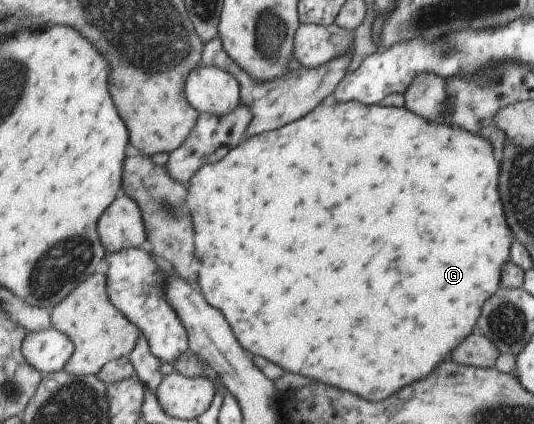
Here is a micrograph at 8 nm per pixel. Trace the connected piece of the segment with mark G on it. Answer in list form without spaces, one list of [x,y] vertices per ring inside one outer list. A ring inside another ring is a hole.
[[[328,96],[328,97],[327,97],[327,98],[326,98],[326,99],[325,99],[325,100],[324,100],[324,101],[323,101],[323,102],[322,102],[322,103],[321,103],[321,104],[319,104],[319,105],[317,105],[317,106],[316,106],[316,107],[315,107],[315,108],[313,108],[313,109],[312,109],[312,110],[311,110],[311,111],[310,111],[310,112],[309,112],[309,113],[307,113],[307,115],[306,115],[306,116],[303,116],[303,117],[302,117],[302,118],[299,118],[299,119],[298,119],[298,120],[295,120],[295,121],[294,121],[294,122],[291,122],[291,123],[290,123],[290,124],[285,124],[285,125],[282,125],[282,127],[281,127],[281,128],[277,128],[277,129],[276,129],[276,130],[271,130],[271,131],[270,131],[270,132],[263,132],[263,133],[260,133],[260,134],[259,134],[259,135],[257,135],[257,136],[251,136],[251,137],[248,137],[248,138],[245,138],[245,139],[242,139],[242,140],[241,140],[241,141],[240,141],[240,142],[239,142],[239,143],[238,143],[238,144],[237,144],[237,145],[236,145],[236,146],[235,146],[235,147],[234,147],[234,148],[233,148],[233,149],[230,149],[230,150],[229,150],[229,151],[228,151],[228,152],[227,152],[227,153],[226,153],[226,154],[225,154],[225,155],[224,155],[224,156],[223,156],[223,159],[220,159],[220,160],[219,160],[219,161],[216,161],[216,162],[215,162],[215,163],[212,163],[212,164],[207,164],[207,165],[204,165],[204,166],[201,166],[201,167],[200,167],[200,168],[199,168],[199,169],[198,169],[198,170],[197,170],[197,171],[196,171],[196,172],[195,172],[195,173],[194,173],[194,174],[193,174],[193,177],[190,177],[190,180],[189,180],[189,181],[188,181],[188,183],[187,183],[187,185],[188,185],[188,188],[189,188],[189,189],[190,189],[190,191],[189,191],[189,192],[188,192],[188,202],[189,202],[189,203],[190,203],[190,209],[191,209],[191,211],[192,211],[192,220],[193,220],[193,221],[194,221],[194,222],[195,222],[195,251],[196,251],[196,252],[197,252],[197,253],[199,253],[199,261],[202,261],[202,269],[201,269],[201,270],[200,270],[200,272],[199,272],[199,285],[198,285],[198,286],[197,286],[197,288],[198,288],[198,289],[199,289],[199,290],[200,290],[200,291],[201,291],[201,294],[202,294],[202,296],[203,296],[203,297],[204,297],[204,298],[205,298],[205,300],[206,300],[206,302],[207,302],[207,303],[208,303],[208,304],[209,304],[209,305],[210,305],[210,306],[213,306],[213,307],[214,307],[214,308],[217,308],[217,309],[218,309],[218,310],[219,310],[219,311],[220,311],[220,312],[221,312],[221,313],[222,313],[222,314],[223,314],[223,315],[224,315],[224,317],[225,317],[225,318],[226,318],[226,319],[227,319],[227,322],[229,322],[229,324],[230,324],[230,325],[231,325],[231,329],[233,329],[233,332],[234,332],[234,336],[235,336],[235,337],[236,337],[236,338],[237,338],[237,340],[238,340],[238,343],[239,343],[239,345],[241,345],[241,346],[242,346],[242,348],[243,348],[243,349],[244,349],[244,350],[246,350],[246,351],[247,351],[247,353],[248,353],[248,354],[249,354],[249,355],[251,355],[251,356],[253,356],[253,355],[259,355],[259,357],[263,357],[263,359],[267,359],[267,361],[271,361],[271,363],[275,363],[275,365],[278,365],[278,366],[279,366],[279,367],[281,367],[281,369],[282,369],[282,371],[283,371],[283,372],[287,372],[287,371],[288,371],[288,372],[289,372],[289,373],[297,373],[297,375],[303,375],[303,377],[309,377],[309,379],[313,379],[313,380],[315,380],[315,382],[321,382],[321,383],[322,383],[322,384],[325,384],[325,385],[327,385],[327,386],[331,386],[331,385],[333,385],[333,387],[336,387],[336,388],[339,388],[339,389],[340,389],[340,390],[343,390],[343,391],[348,391],[348,392],[351,392],[351,393],[354,393],[354,394],[355,394],[355,395],[358,395],[358,396],[359,396],[359,397],[360,397],[360,398],[363,398],[363,399],[364,399],[364,400],[367,400],[367,401],[368,401],[368,402],[378,402],[378,401],[381,401],[381,400],[382,400],[382,399],[385,399],[385,398],[386,398],[386,397],[389,397],[389,396],[390,396],[390,395],[391,395],[391,394],[392,394],[392,393],[395,393],[395,392],[397,392],[397,391],[399,391],[399,390],[400,390],[400,389],[401,389],[401,388],[405,388],[405,387],[406,387],[406,385],[409,385],[409,383],[413,383],[413,381],[419,381],[419,379],[425,379],[425,377],[427,377],[427,375],[429,375],[429,373],[431,373],[431,371],[433,371],[433,369],[437,369],[437,368],[438,368],[438,367],[439,367],[439,363],[441,363],[441,361],[443,361],[443,359],[445,359],[445,355],[447,355],[447,353],[449,353],[449,351],[451,351],[451,349],[455,349],[455,348],[457,348],[457,347],[458,347],[458,345],[459,345],[459,344],[461,344],[461,343],[462,343],[462,341],[463,341],[463,340],[465,340],[465,339],[466,339],[466,337],[467,337],[467,336],[469,336],[469,335],[470,335],[470,333],[471,333],[471,331],[473,331],[473,325],[475,325],[475,321],[477,321],[477,317],[479,317],[479,314],[480,314],[480,309],[481,309],[481,308],[482,308],[482,305],[483,305],[483,303],[485,303],[485,300],[487,300],[487,299],[488,299],[488,298],[490,298],[490,297],[491,297],[491,296],[493,296],[493,295],[494,295],[494,293],[495,293],[495,292],[497,292],[497,291],[498,291],[498,289],[499,289],[499,287],[498,287],[498,285],[499,285],[499,280],[500,280],[500,271],[501,271],[501,266],[502,266],[502,265],[503,265],[503,264],[504,264],[504,263],[505,263],[505,262],[507,262],[507,261],[509,261],[509,259],[510,259],[510,249],[511,249],[511,247],[512,247],[512,242],[513,242],[513,241],[514,241],[514,238],[513,238],[513,237],[512,237],[512,233],[511,233],[511,232],[510,232],[510,229],[509,229],[509,228],[508,228],[508,225],[507,225],[507,224],[506,224],[506,221],[505,221],[505,216],[504,216],[504,213],[503,213],[503,208],[502,208],[502,205],[501,205],[501,202],[500,202],[500,199],[499,199],[499,194],[498,194],[498,177],[499,177],[499,170],[500,170],[500,169],[499,169],[499,164],[498,164],[498,162],[499,162],[499,160],[498,160],[498,159],[496,159],[496,158],[495,158],[495,157],[494,157],[494,154],[493,154],[493,149],[492,149],[492,145],[491,145],[491,144],[490,144],[490,141],[487,141],[487,138],[484,138],[484,137],[481,137],[481,136],[480,136],[480,135],[479,135],[479,134],[472,134],[472,133],[471,133],[471,132],[469,132],[469,131],[467,131],[467,130],[465,130],[465,129],[461,129],[461,128],[459,128],[459,127],[455,127],[455,126],[451,126],[451,125],[448,125],[448,124],[447,124],[447,123],[443,123],[443,122],[431,122],[431,121],[429,121],[429,120],[426,120],[426,119],[425,119],[425,118],[422,118],[422,117],[419,117],[419,114],[414,114],[414,113],[411,113],[411,110],[408,110],[408,109],[407,109],[407,108],[405,108],[405,107],[402,107],[402,108],[396,108],[396,107],[381,107],[381,106],[379,106],[379,105],[378,105],[378,104],[371,104],[371,105],[365,105],[365,104],[363,104],[363,103],[362,103],[362,102],[358,102],[358,101],[355,101],[355,100],[351,100],[351,101],[348,101],[348,102],[345,102],[345,101],[339,101],[339,100],[337,100],[337,99],[336,99],[336,98],[334,98],[334,97],[333,97],[333,96]]]

